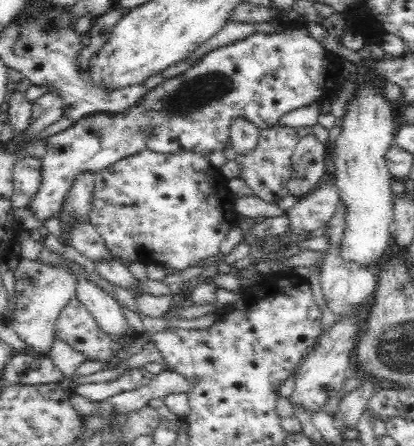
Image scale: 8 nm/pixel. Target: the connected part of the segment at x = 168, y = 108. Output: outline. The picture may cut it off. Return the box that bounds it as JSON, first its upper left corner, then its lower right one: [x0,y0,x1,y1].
[26,23,335,223]

